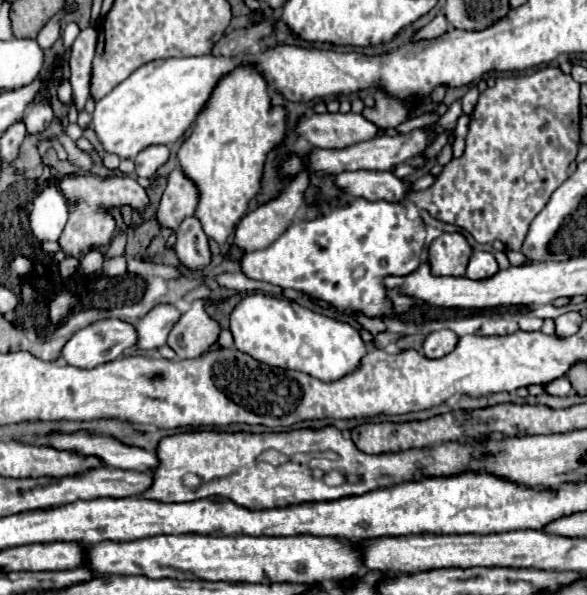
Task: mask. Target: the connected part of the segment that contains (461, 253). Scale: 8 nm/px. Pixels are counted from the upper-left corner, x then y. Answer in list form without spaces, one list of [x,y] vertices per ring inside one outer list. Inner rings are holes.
[[[444,232],[428,246],[426,262],[436,276],[464,276],[472,248],[460,232]]]

